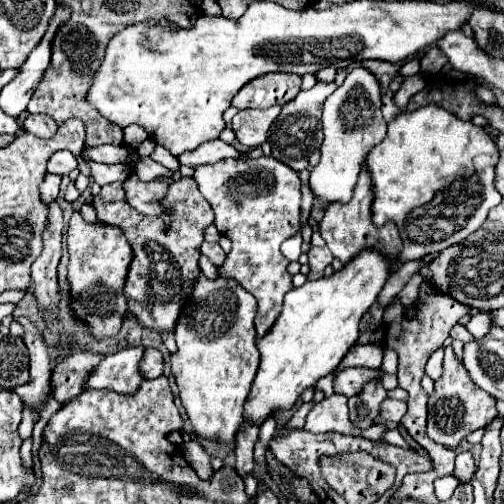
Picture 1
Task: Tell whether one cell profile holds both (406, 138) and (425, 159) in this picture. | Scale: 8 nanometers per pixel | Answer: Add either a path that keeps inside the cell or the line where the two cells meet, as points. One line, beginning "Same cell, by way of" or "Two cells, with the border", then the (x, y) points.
Same cell, by way of (419, 147)

